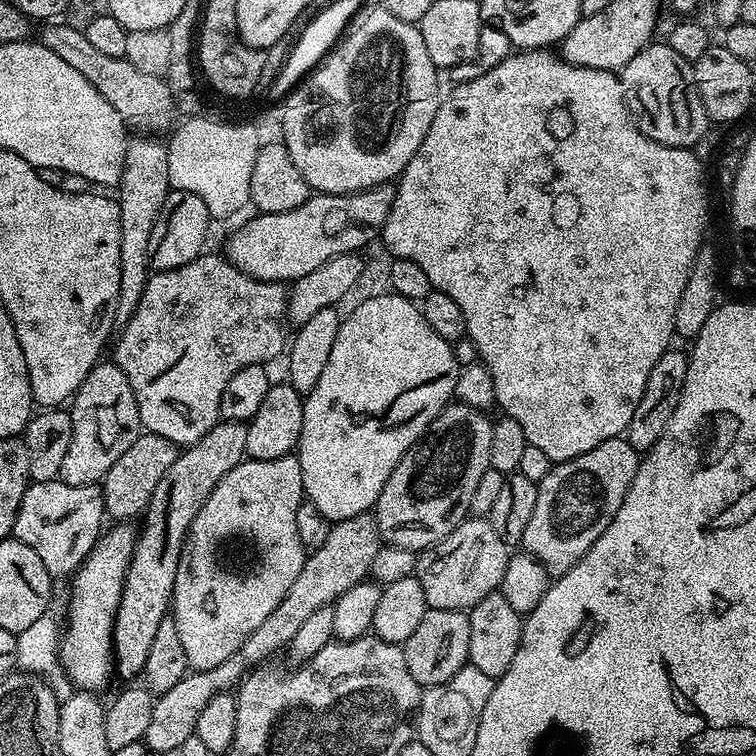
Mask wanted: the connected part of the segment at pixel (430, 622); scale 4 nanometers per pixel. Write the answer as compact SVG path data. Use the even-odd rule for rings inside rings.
M429 608L427 614L418 622L418 627L403 645L406 654L406 670L414 674L414 682L418 682L421 689L438 686L442 682L450 682L458 670L468 664L470 654L470 622L468 612L458 610L438 610Z

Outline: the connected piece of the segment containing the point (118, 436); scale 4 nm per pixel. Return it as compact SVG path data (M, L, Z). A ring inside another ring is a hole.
M98 362L92 367L70 401L74 434L60 471L60 479L70 486L99 485L110 466L130 450L142 431L140 411L126 374L122 374L115 362L104 363Z

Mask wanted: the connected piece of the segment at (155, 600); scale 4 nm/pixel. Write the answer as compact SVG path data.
M221 419L214 425L210 434L206 434L198 442L187 445L177 455L174 466L166 470L162 482L158 482L158 490L148 503L148 511L139 525L134 554L130 558L130 566L126 570L122 598L118 602L116 621L112 627L112 654L114 672L124 682L141 675L146 666L146 654L150 654L150 646L154 643L154 633L162 618L169 615L172 607L172 591L174 578L178 578L178 562L188 539L188 531L206 498L238 466L246 459L247 423L238 420Z

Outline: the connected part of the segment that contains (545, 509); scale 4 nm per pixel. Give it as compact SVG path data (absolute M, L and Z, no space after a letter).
M617 438L578 454L578 458L553 463L550 474L538 485L538 502L534 502L534 514L526 522L523 551L538 558L553 577L570 570L618 514L618 506L622 506L634 474L638 474L641 459L641 453L626 438Z

